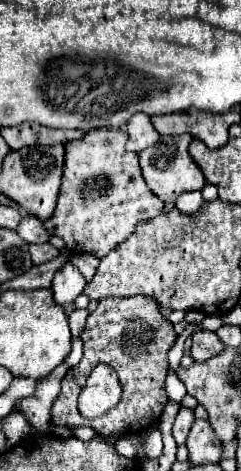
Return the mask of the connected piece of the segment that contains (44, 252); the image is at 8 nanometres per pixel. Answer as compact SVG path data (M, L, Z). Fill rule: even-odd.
M42 243L42 245L30 245L30 255L32 255L32 261L34 265L40 265L40 263L46 263L46 261L52 261L54 257L58 257L58 249L52 247L50 243Z

